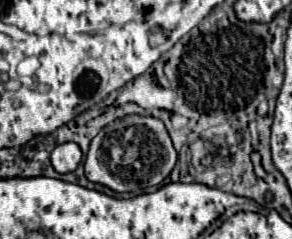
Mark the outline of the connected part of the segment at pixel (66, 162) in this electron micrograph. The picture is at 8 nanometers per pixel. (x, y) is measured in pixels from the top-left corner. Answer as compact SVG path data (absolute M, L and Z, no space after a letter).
M64 142L60 146L54 148L52 152L52 166L58 174L66 174L66 172L74 172L76 166L82 160L82 150L76 142Z

